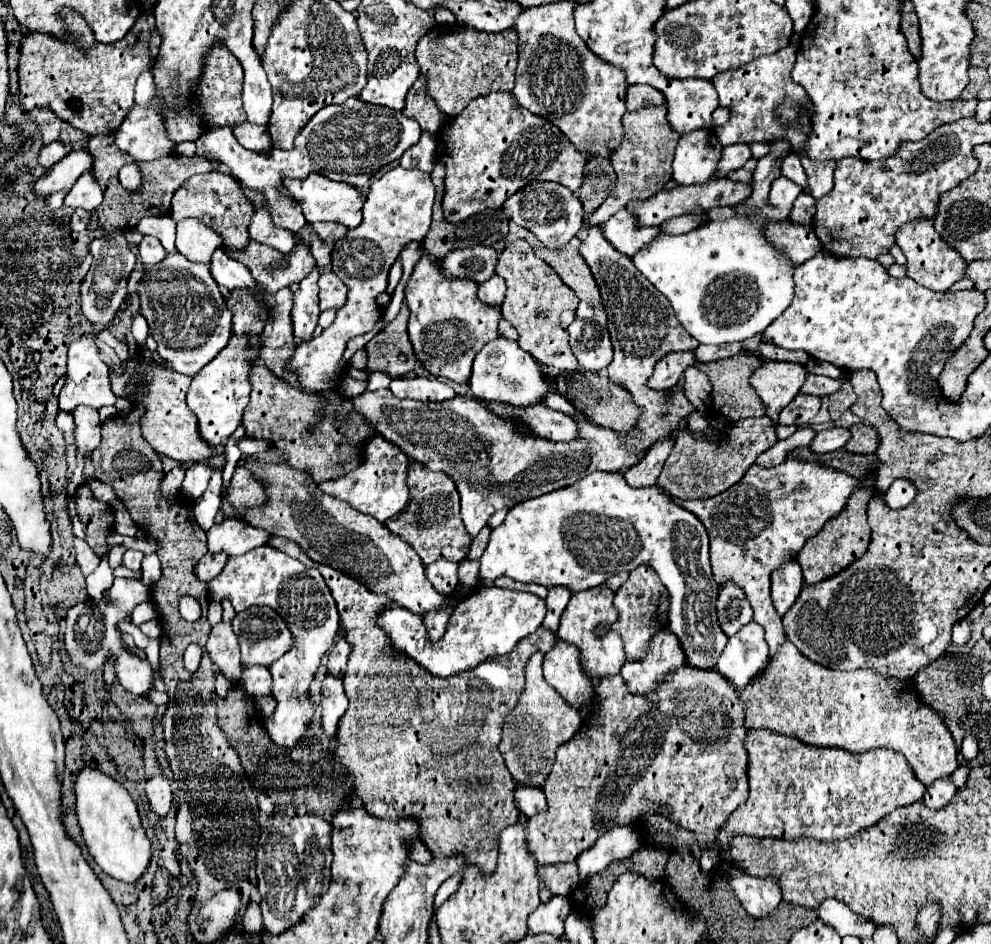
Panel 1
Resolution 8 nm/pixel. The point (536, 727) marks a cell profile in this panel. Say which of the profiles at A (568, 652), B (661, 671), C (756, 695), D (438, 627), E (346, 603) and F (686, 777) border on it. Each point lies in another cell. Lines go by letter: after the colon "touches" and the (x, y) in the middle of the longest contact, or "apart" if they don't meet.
A: touches (552, 685)
B: apart
C: apart
D: apart
E: touches (510, 713)
F: touches (558, 749)

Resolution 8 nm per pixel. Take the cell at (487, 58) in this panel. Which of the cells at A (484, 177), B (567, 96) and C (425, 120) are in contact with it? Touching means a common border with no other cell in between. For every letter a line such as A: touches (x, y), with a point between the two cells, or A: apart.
A: touches (478, 97)
B: touches (517, 57)
C: touches (431, 96)

